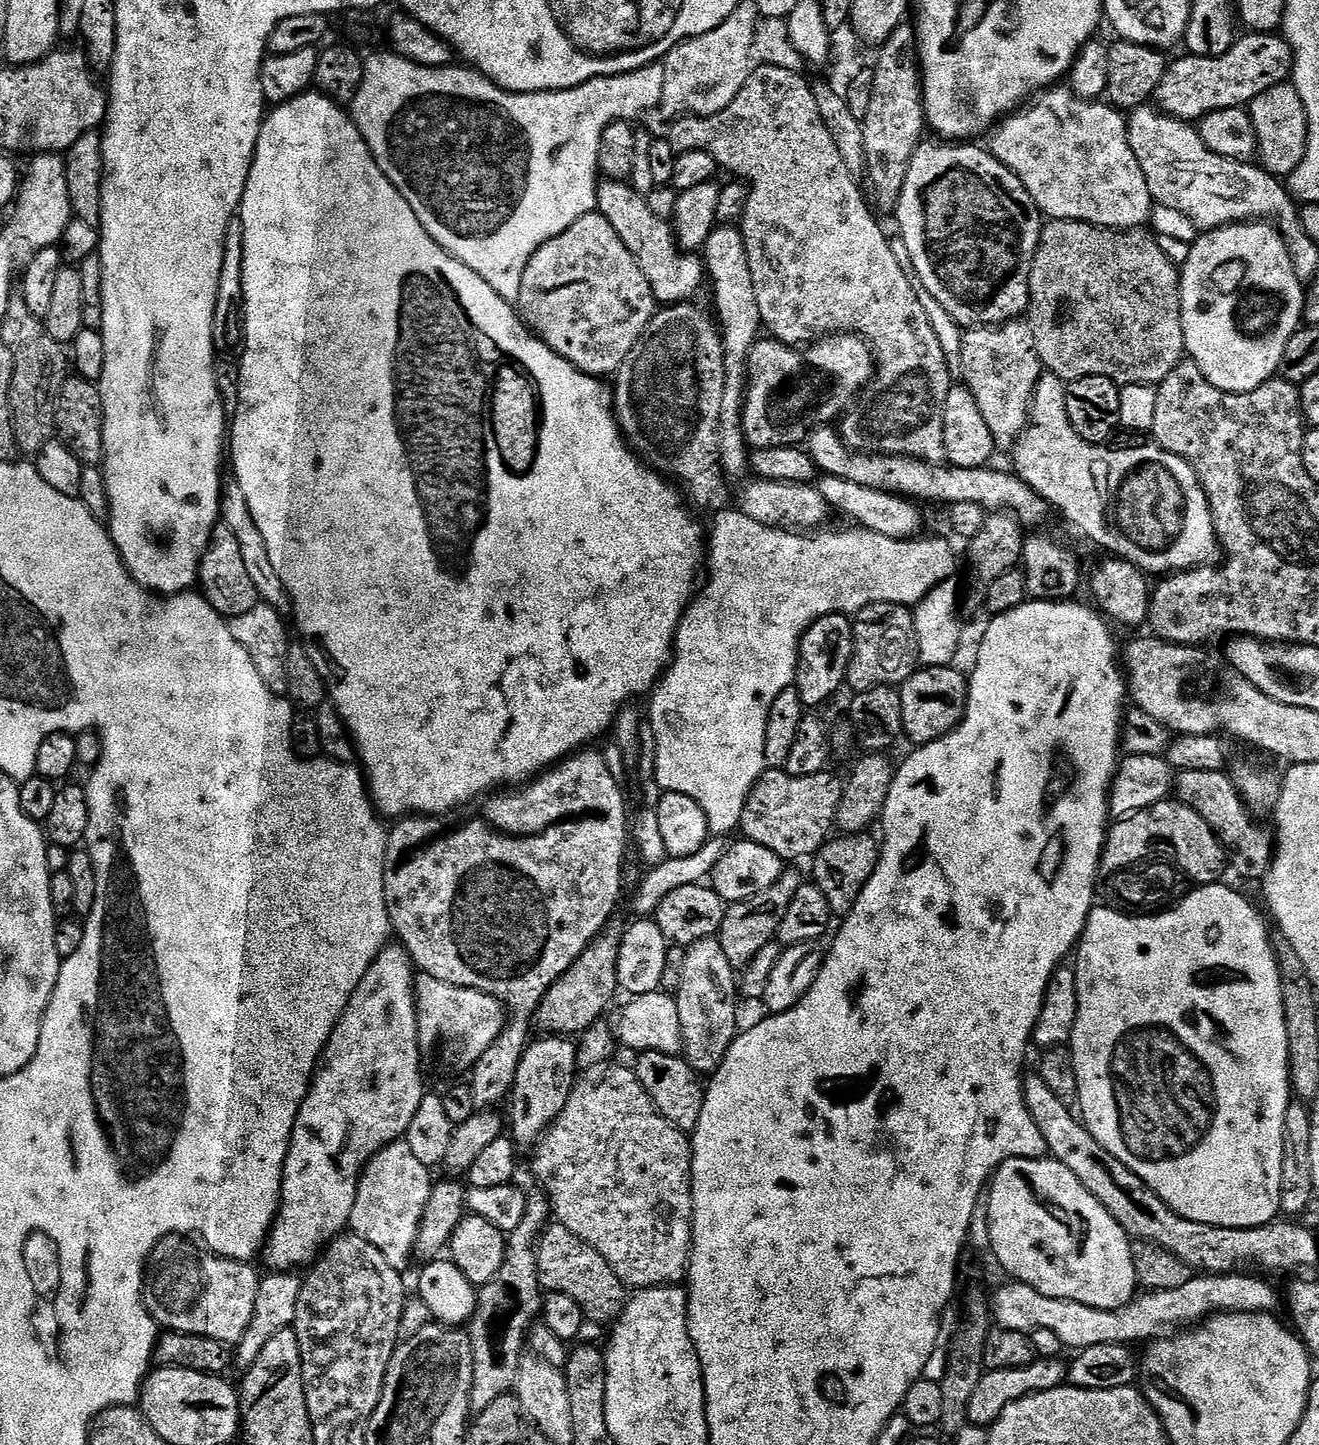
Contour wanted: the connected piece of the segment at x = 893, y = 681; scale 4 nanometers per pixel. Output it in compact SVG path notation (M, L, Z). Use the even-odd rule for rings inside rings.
M871 604L852 620L854 650L848 667L847 687L853 693L874 690L875 687L899 686L918 670L920 651L918 634L914 630L914 612L902 604Z

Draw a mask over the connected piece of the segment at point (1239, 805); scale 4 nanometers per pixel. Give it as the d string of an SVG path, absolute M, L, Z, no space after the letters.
M1192 770L1181 771L1174 782L1177 799L1202 817L1211 826L1220 843L1228 853L1229 865L1232 870L1250 880L1259 881L1268 873L1272 865L1274 844L1270 832L1258 824L1248 805L1240 794L1237 783L1226 776L1225 771Z

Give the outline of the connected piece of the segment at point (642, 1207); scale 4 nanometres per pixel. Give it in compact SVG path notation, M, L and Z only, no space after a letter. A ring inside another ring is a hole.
M609 1062L599 1068L587 1069L577 1079L562 1114L558 1114L556 1121L544 1133L540 1143L535 1145L531 1153L532 1172L540 1179L541 1186L548 1188L547 1199L551 1203L555 1219L562 1226L566 1226L566 1230L578 1234L582 1242L594 1246L594 1250L598 1250L598 1254L602 1254L602 1258L610 1262L614 1274L618 1274L625 1286L632 1290L676 1286L687 1277L688 1258L692 1254L692 1142L653 1106L652 1099L646 1094L635 1071L631 1067L623 1068L616 1063Z

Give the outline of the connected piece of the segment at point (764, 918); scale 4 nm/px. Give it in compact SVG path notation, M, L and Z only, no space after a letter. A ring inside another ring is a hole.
M785 870L774 882L774 886L762 890L762 894L758 894L753 900L743 900L725 907L718 939L733 968L747 969L779 937L782 918L786 918L786 910L790 910L790 902L794 902L794 894L798 894L801 883L802 877L798 873Z

